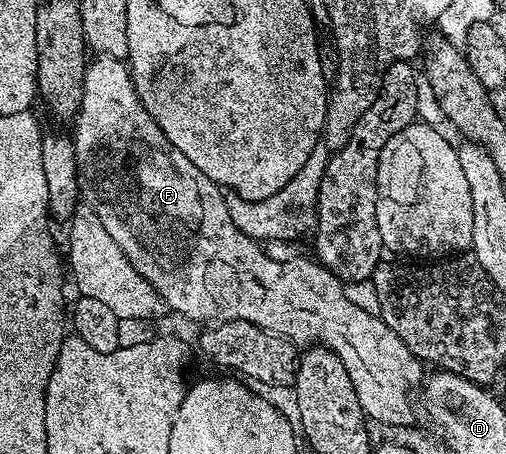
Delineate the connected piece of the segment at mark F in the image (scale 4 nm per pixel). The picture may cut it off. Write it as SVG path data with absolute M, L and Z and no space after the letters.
M101 54L88 61L87 71L83 76L83 95L79 105L79 113L75 115L73 125L75 125L73 141L75 143L75 163L77 164L77 184L79 185L80 199L90 206L92 212L99 217L105 232L109 232L109 236L113 236L113 242L117 244L117 248L121 248L121 252L125 252L129 264L133 264L135 271L141 276L145 276L145 280L149 280L149 284L163 297L163 305L168 311L176 310L181 317L188 318L191 322L203 322L202 324L245 320L257 324L263 330L268 330L270 334L276 334L279 338L287 338L290 342L318 344L329 348L341 358L341 364L345 364L345 372L349 372L349 380L353 380L353 392L357 392L357 400L361 400L361 408L372 423L384 422L387 426L407 426L410 424L411 406L407 403L407 393L410 392L411 386L416 385L415 387L418 387L420 385L421 379L424 377L424 363L416 358L413 352L409 352L409 348L403 343L401 336L397 336L397 332L393 332L393 328L384 324L378 313L371 311L370 314L365 307L358 306L343 291L345 286L340 278L333 272L326 270L318 260L312 260L310 257L308 257L309 259L302 258L302 256L293 257L288 262L273 260L258 241L234 226L234 222L229 216L229 208L226 207L224 191L216 182L209 180L209 176L205 176L205 172L201 172L201 168L197 168L197 164L185 160L185 156L181 156L181 152L177 152L177 148L173 148L173 144L169 144L169 140L161 132L161 128L157 128L153 116L149 116L149 112L145 112L145 108L135 91L135 85L131 83L131 72L127 69L127 63L124 59Z

